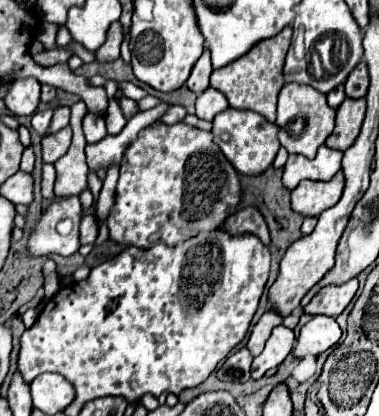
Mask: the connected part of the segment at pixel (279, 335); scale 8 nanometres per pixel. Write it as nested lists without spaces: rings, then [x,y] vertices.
[[[284,325],[276,327],[270,339],[266,341],[264,351],[252,361],[252,379],[260,379],[268,369],[278,367],[290,355],[292,345],[294,345],[294,331],[290,331]]]

